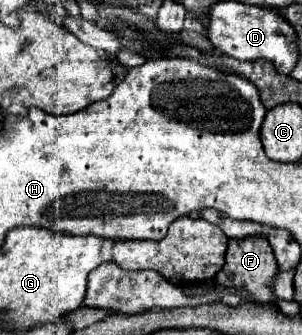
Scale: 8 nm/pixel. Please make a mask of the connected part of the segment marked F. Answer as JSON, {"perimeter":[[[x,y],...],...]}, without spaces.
{"perimeter":[[[247,236],[241,240],[231,238],[227,256],[225,256],[225,266],[217,274],[217,282],[221,286],[247,288],[255,302],[267,304],[267,302],[273,302],[271,294],[267,294],[267,278],[271,278],[271,274],[275,274],[275,270],[277,270],[277,260],[275,260],[275,254],[273,254],[267,238],[263,238],[263,236]]]}

